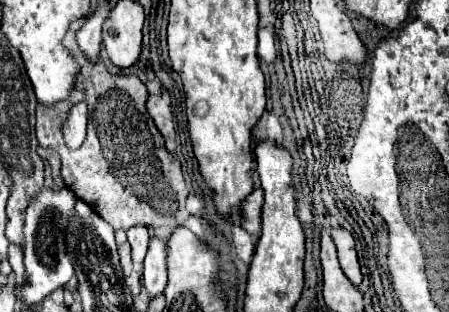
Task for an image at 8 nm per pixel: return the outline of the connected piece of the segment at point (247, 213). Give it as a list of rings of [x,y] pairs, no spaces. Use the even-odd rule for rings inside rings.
[[[262,187],[254,189],[244,201],[242,201],[242,227],[248,233],[258,235],[260,233],[260,213],[262,213],[262,203],[264,203],[264,193]]]

